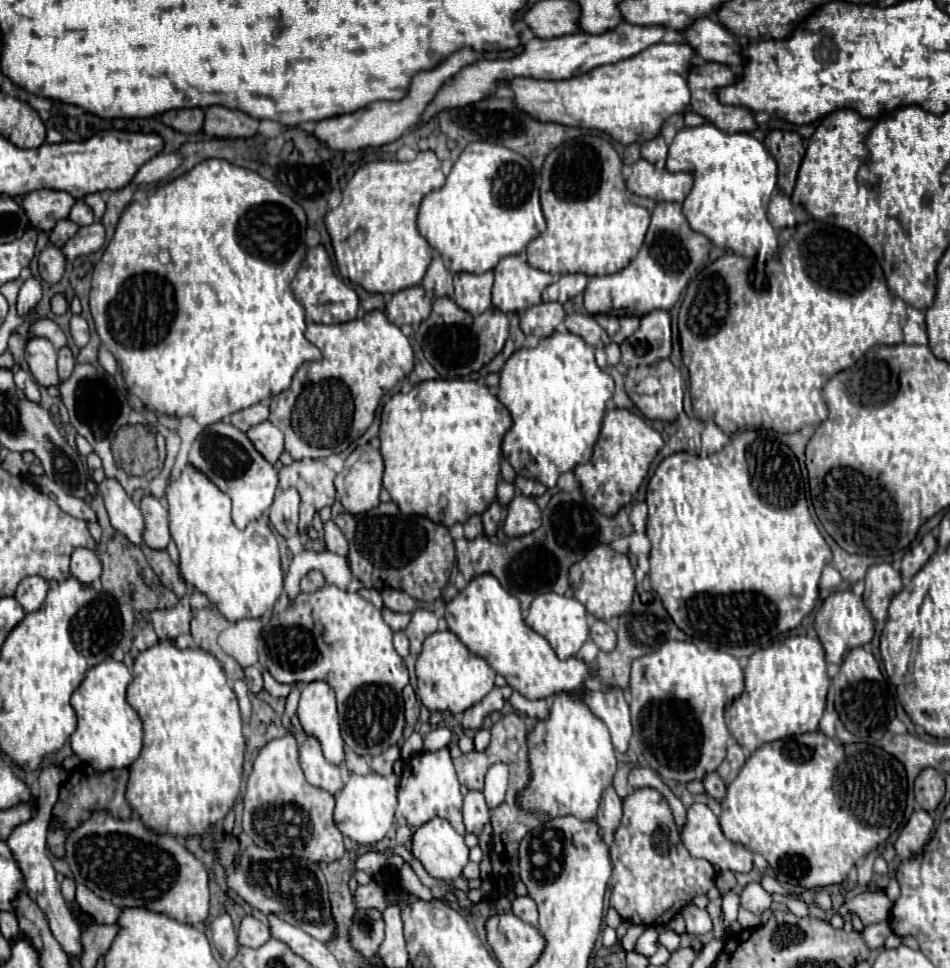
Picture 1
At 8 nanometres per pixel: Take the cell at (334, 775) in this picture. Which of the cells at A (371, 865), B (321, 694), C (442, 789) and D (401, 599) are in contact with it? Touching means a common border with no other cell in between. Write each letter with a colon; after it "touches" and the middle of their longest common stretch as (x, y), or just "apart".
A: apart
B: touches (323, 752)
C: apart
D: apart

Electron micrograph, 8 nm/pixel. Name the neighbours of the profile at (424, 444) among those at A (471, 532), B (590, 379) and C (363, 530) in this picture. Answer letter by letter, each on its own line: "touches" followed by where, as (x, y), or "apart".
A: touches (471, 516)
B: touches (511, 417)
C: touches (418, 515)

